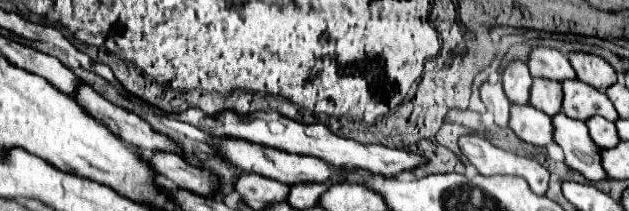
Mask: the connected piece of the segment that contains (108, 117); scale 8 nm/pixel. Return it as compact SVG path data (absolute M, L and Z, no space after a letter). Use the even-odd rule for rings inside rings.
M78 84L78 92L74 92L74 98L78 100L78 104L82 104L82 108L86 108L86 112L90 112L90 116L94 116L100 124L106 124L106 128L114 128L114 132L118 132L118 136L122 136L122 140L126 140L128 144L134 144L136 148L146 152L166 150L180 154L178 146L170 138L154 132L150 124L136 114L110 104L88 84Z

